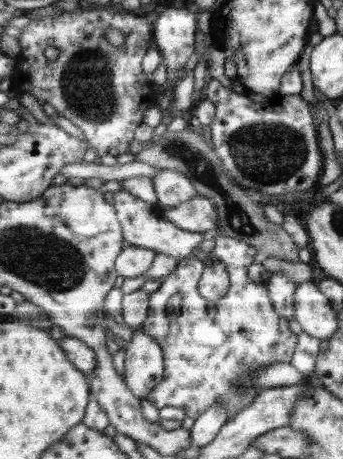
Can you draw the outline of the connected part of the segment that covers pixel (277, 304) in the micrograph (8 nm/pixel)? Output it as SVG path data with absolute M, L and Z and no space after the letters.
M280 271L272 273L265 284L275 312L285 319L293 320L293 294L295 293L296 284Z

